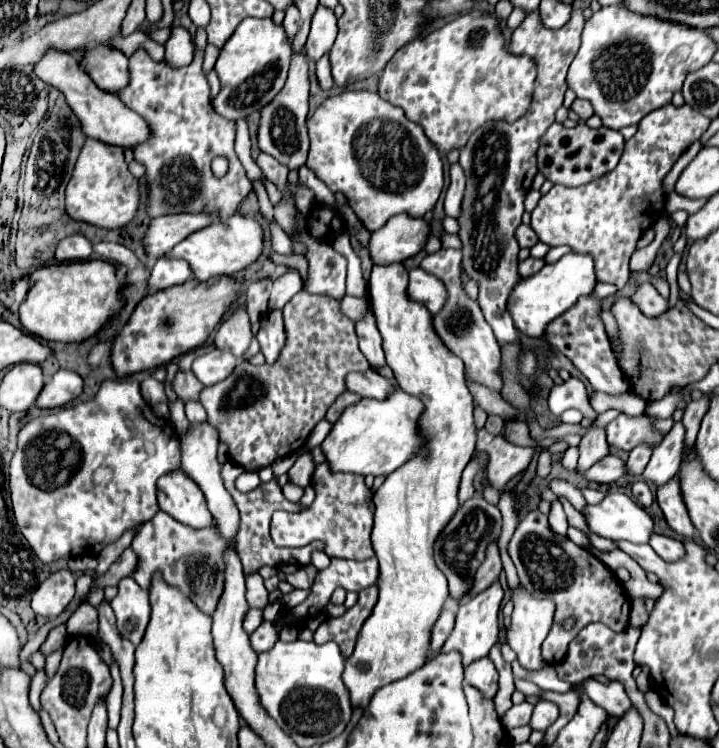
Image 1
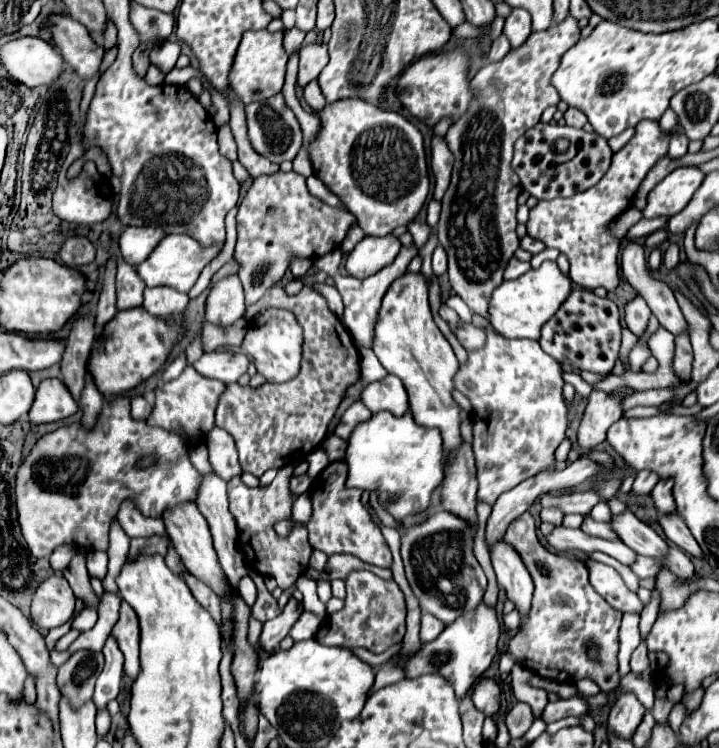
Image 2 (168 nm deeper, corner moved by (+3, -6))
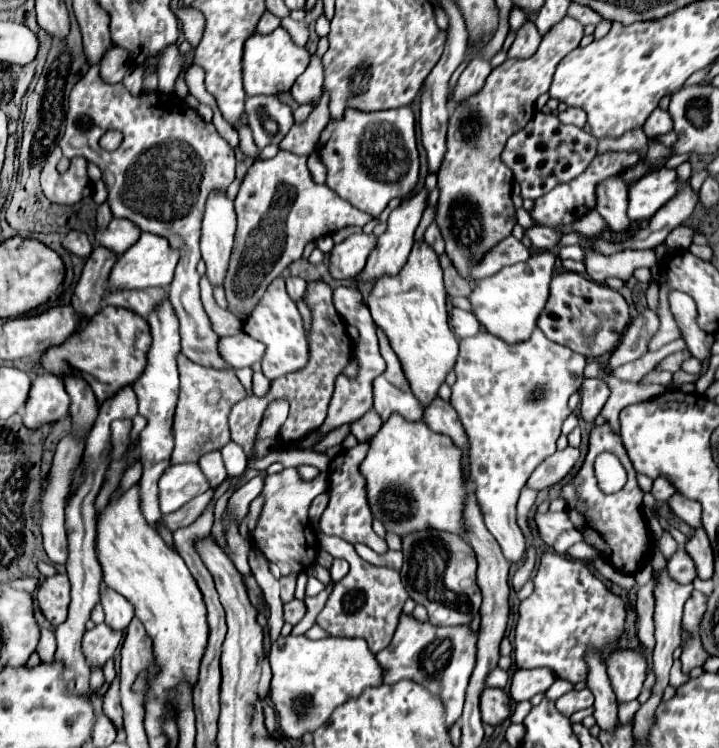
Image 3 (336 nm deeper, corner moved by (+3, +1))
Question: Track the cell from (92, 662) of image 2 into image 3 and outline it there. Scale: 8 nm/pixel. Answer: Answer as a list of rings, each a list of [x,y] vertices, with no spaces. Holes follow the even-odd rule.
[[[106,623],[96,625],[94,629],[86,631],[82,637],[82,653],[90,669],[104,669],[106,661],[110,661],[120,645],[122,633],[112,631]]]

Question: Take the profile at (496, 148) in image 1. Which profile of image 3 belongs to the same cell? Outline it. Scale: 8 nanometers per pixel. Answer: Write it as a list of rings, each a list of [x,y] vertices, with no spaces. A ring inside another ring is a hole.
[[[564,17],[560,23],[556,23],[544,37],[538,47],[538,51],[530,59],[506,59],[502,65],[494,67],[478,95],[472,95],[466,99],[466,103],[458,103],[458,107],[452,111],[448,121],[448,151],[442,161],[442,167],[438,171],[438,187],[432,190],[428,196],[428,206],[437,204],[436,217],[444,243],[446,243],[446,255],[450,257],[452,265],[456,267],[458,275],[466,279],[468,283],[476,285],[470,271],[478,265],[484,255],[498,245],[498,241],[506,239],[506,235],[512,233],[512,227],[516,225],[516,209],[512,203],[512,171],[502,163],[500,153],[508,141],[510,135],[526,127],[526,123],[534,117],[534,103],[536,99],[550,89],[552,75],[556,65],[562,57],[566,57],[570,51],[574,51],[584,35],[584,25],[578,23],[572,17]]]

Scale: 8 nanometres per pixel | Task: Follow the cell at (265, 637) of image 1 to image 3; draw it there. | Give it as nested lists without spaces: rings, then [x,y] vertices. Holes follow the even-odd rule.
[[[292,599],[290,603],[284,603],[284,621],[290,623],[290,625],[296,625],[306,613],[306,605],[304,601],[298,601],[298,599]]]

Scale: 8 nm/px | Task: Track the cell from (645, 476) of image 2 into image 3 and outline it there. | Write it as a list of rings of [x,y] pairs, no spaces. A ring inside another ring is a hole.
[[[658,477],[658,479],[652,481],[652,491],[650,491],[650,493],[654,495],[656,501],[662,501],[662,503],[664,503],[672,493],[676,493],[676,489],[674,489],[666,479]]]

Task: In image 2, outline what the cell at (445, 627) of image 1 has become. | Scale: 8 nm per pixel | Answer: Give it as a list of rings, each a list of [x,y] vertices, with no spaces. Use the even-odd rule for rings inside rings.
[[[422,614],[422,622],[420,622],[420,640],[422,642],[430,642],[434,640],[440,632],[442,632],[444,624],[438,622],[432,614]]]

